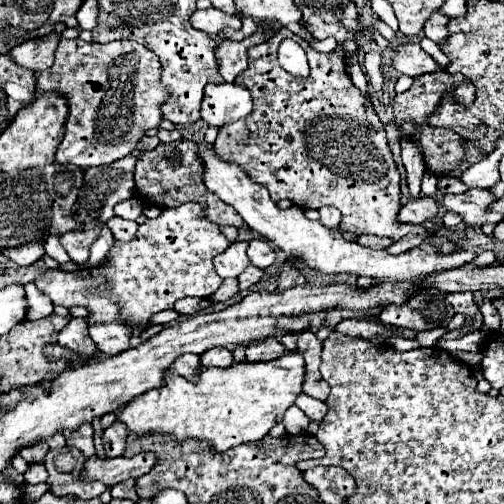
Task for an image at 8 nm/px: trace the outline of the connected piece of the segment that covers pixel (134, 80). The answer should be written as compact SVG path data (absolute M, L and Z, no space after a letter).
M61 40L55 52L55 64L37 74L37 92L57 92L63 94L69 102L69 116L67 116L67 130L57 148L55 160L59 164L75 164L79 168L91 166L109 166L115 160L125 158L143 138L145 130L159 128L161 104L169 98L167 88L161 84L161 62L159 58L149 52L139 42L133 40L115 40L109 44L97 42L83 42L77 40Z

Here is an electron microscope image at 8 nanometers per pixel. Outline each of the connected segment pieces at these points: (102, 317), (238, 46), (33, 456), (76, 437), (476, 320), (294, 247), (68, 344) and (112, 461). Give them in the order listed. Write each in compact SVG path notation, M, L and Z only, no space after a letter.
M195 202L181 204L177 208L165 208L159 218L147 220L145 224L139 226L137 236L131 242L115 242L111 252L107 254L109 264L97 270L77 270L77 272L63 272L63 270L47 270L49 274L41 276L35 286L47 294L53 304L59 306L85 306L89 308L91 316L87 318L89 324L97 322L127 322L129 326L147 326L149 318L157 312L171 310L173 304L179 298L185 296L197 296L197 298L207 298L211 296L219 284L223 282L215 268L213 268L213 258L229 248L229 240L223 236L217 224L213 224L203 208Z
M245 38L241 42L223 40L215 48L215 56L219 62L219 72L225 78L225 82L233 82L235 76L239 76L247 68L247 48L253 46L251 38Z
M37 444L37 448L21 448L21 456L31 464L31 462L43 462L49 446L47 444Z
M81 424L81 428L77 428L77 432L73 432L67 438L67 446L79 448L85 456L93 456L95 448L93 448L93 428L91 428L91 424Z
M471 292L447 294L445 300L449 300L449 304L455 308L455 312L473 318L471 326L467 328L469 332L475 332L475 330L481 330L481 328L483 328L483 314L479 312L479 306L473 302L473 294L471 294Z
M199 142L197 146L199 146L199 158L203 160L205 186L213 194L217 194L225 204L233 206L251 230L259 232L265 240L269 240L271 244L281 248L287 256L303 260L313 270L319 270L325 274L347 272L347 274L355 274L355 276L371 276L377 280L383 280L383 278L407 280L407 278L423 278L423 276L437 274L437 272L451 270L451 268L461 268L461 266L473 262L473 258L477 256L471 250L457 250L453 254L443 254L437 250L437 246L433 246L429 242L425 242L421 248L413 248L411 252L393 256L383 248L369 250L357 242L347 242L345 238L339 238L333 230L323 226L319 220L317 222L307 220L303 210L297 206L291 206L289 210L279 210L277 204L269 198L269 192L265 190L265 186L253 182L249 178L249 174L245 170L241 170L241 166L221 160L217 156L217 152L213 152L213 146L207 142Z
M71 318L71 322L59 332L59 346L77 352L81 358L95 356L95 342L87 332L87 322L83 318Z
M141 452L133 458L99 458L93 456L85 462L83 480L99 480L105 486L115 486L119 482L125 482L127 478L139 478L147 474L157 464L157 456L153 452Z

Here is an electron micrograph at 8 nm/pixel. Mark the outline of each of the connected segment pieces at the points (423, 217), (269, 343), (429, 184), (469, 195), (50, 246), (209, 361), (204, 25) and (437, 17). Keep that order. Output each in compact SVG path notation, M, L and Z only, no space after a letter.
M415 198L401 206L397 214L397 222L401 224L423 224L437 216L437 202L433 198Z
M267 338L263 342L253 342L247 348L247 362L269 362L281 358L285 354L285 346L277 338Z
M429 170L424 173L421 184L421 192L423 192L423 194L427 194L428 197L433 196L433 194L437 192L437 178L435 178Z
M473 188L465 194L445 194L443 204L447 210L457 212L463 216L463 222L469 226L483 226L483 224L497 224L503 220L499 212L491 212L489 204L497 200L489 190Z
M49 236L47 244L45 244L45 250L47 250L47 256L51 256L53 260L57 260L57 262L69 262L69 256L67 256L65 248L61 248L59 236Z
M211 348L211 350L207 350L205 354L201 354L201 364L203 364L205 368L209 368L209 366L227 368L227 366L233 364L233 354L231 354L231 350L227 350L227 348Z
M209 8L209 10L195 10L191 16L191 24L195 30L203 30L203 32L221 32L223 28L231 26L235 30L241 28L241 20L237 16L225 14L217 8Z
M439 10L433 12L433 16L429 16L429 20L425 20L425 28L423 28L425 36L431 38L437 44L443 44L447 40L447 36L449 36L447 22L449 22L449 18L445 14L441 14Z

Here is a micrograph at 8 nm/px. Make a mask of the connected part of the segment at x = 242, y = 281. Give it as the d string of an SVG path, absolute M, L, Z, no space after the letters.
M249 264L247 270L239 276L239 290L247 290L247 288L251 288L253 284L257 284L257 282L263 278L263 274L265 274L265 272L263 272L261 268Z

